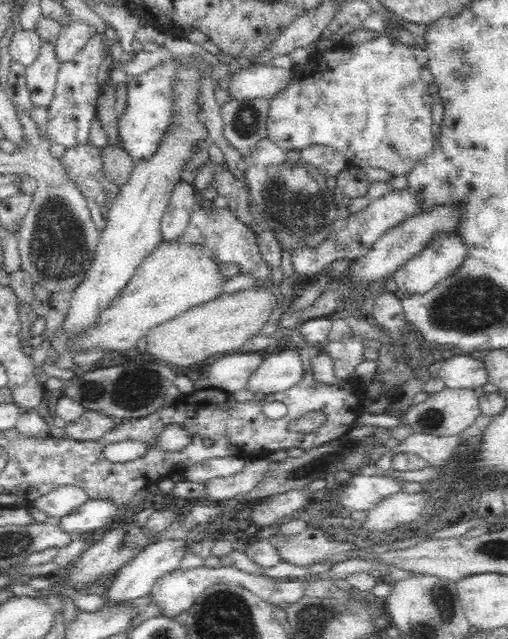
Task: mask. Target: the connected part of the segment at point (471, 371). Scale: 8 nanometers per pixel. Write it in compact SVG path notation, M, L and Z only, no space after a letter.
M478 354L452 356L441 364L438 374L447 388L476 389L487 383L487 369Z

